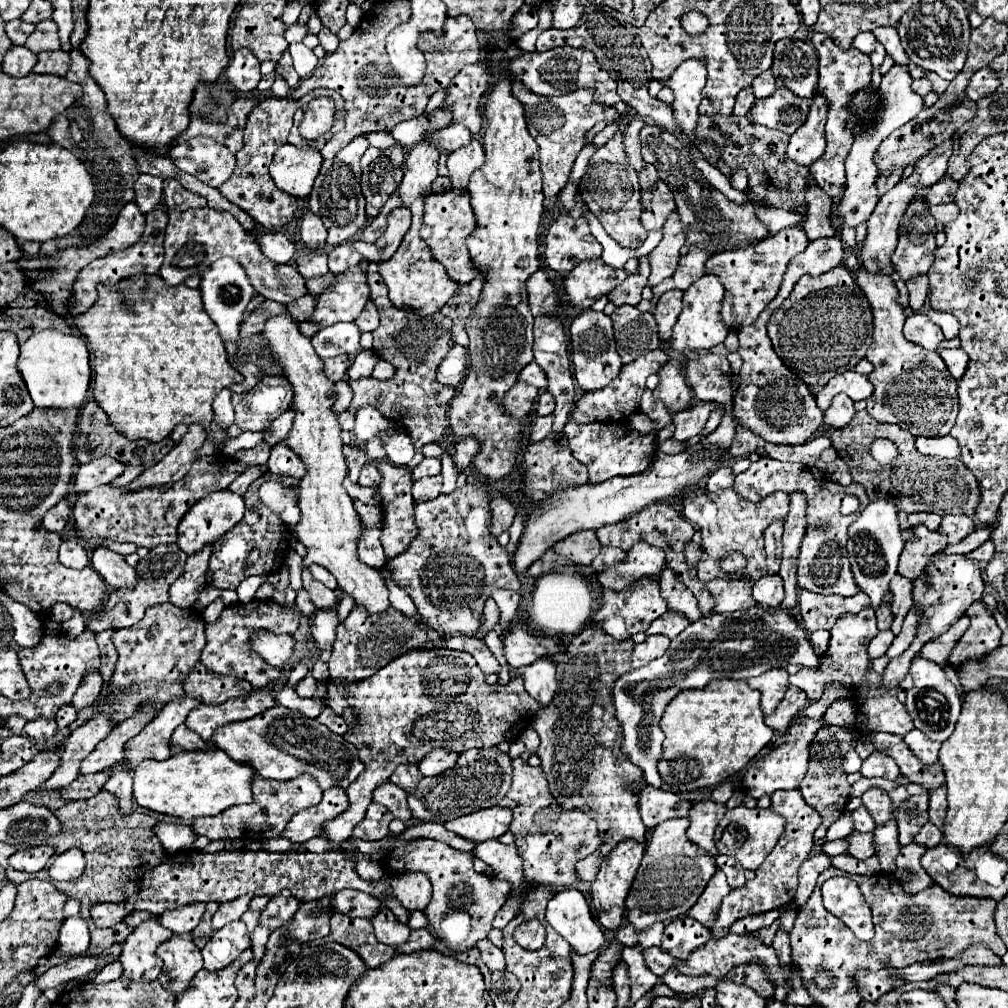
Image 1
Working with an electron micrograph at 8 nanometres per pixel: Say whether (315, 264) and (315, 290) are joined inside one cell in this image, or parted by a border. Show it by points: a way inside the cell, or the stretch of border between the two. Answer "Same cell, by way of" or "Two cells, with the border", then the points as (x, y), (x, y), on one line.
Two cells, with the border (305, 280), (319, 278), (320, 276), (326, 276), (326, 274), (328, 274), (329, 271)

